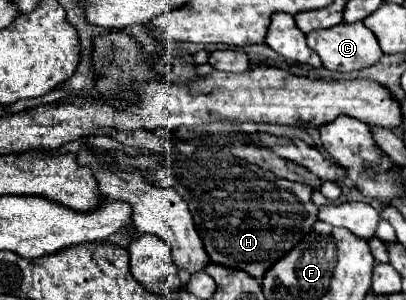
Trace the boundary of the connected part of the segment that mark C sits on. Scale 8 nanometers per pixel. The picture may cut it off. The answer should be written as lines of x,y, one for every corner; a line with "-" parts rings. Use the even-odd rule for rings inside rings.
340,22
328,30
308,32
306,40
308,40
308,46
322,58
322,66
328,70
336,70
336,72
368,68
382,58
380,44
376,44
376,36
372,36
372,32
368,32
368,28
364,28
362,22
354,22
354,24

